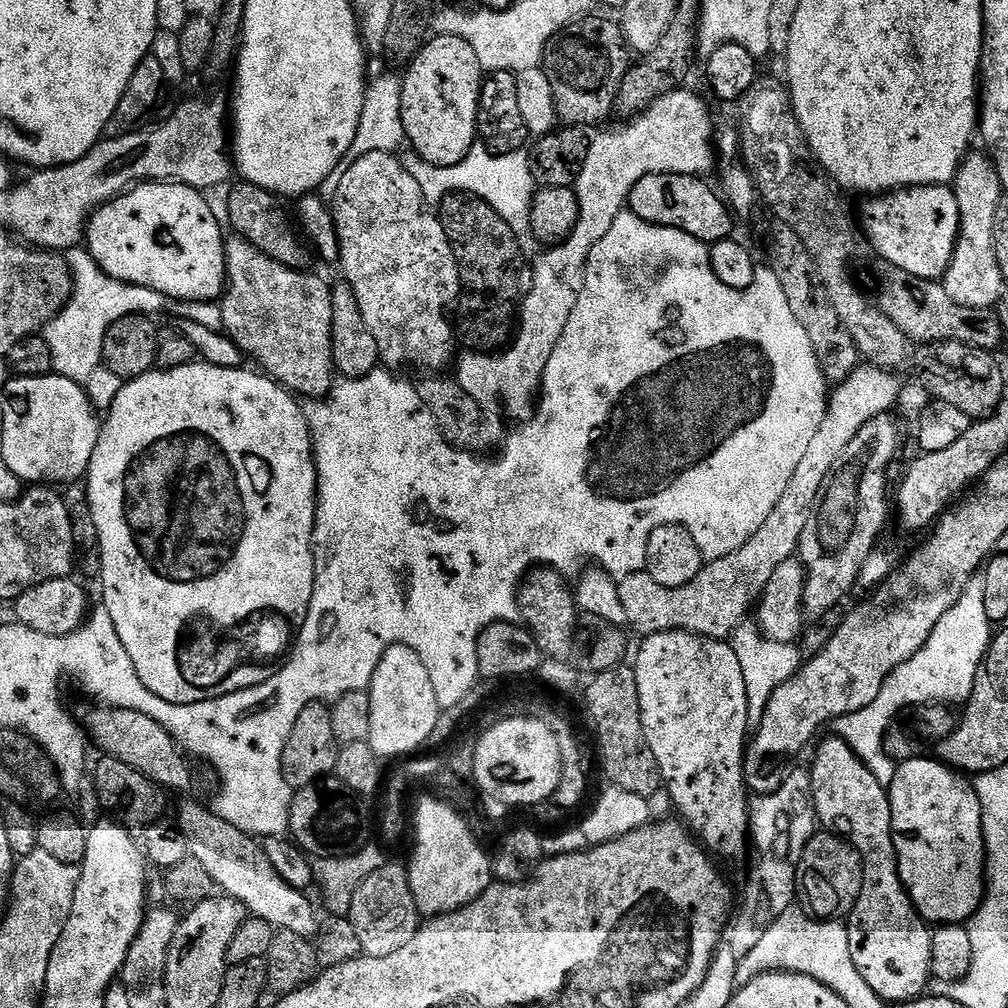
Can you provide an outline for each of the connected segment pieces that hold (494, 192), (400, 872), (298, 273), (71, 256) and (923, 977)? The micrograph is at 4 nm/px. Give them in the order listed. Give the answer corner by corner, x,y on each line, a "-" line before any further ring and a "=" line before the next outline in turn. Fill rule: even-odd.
477,146
461,164
452,166
452,170
430,170
430,200
440,200
452,188
475,189
481,195
488,196
488,200
492,200
509,218
526,218
528,202
538,191
534,160
527,152
499,153
488,146
=
388,862
384,868
369,877
361,884
353,900
351,915
364,942
367,953
374,956
385,956
402,950
422,927
422,909
412,893
408,881
407,867
=
240,234
233,237
226,244
228,274
226,291
222,297
224,332
240,347
245,357
253,356
261,364
259,367
283,387
301,397
327,397
338,380
335,346
332,344
334,306
330,284
320,276
311,276
311,271
291,268
267,256
=
77,246
67,249
66,259
72,267
72,297
68,305
44,328
44,341
50,346
55,375
70,378
75,384
87,385
91,375
101,368
106,334
112,326
127,316
156,314
166,305
166,298
152,288
123,284
108,276
87,250
=
880,884
872,896
868,917
864,920
864,941
858,944
858,963
864,980
876,991
881,1001
919,1000
929,991
928,979
933,979
932,939
929,921
918,911
907,887
888,889

